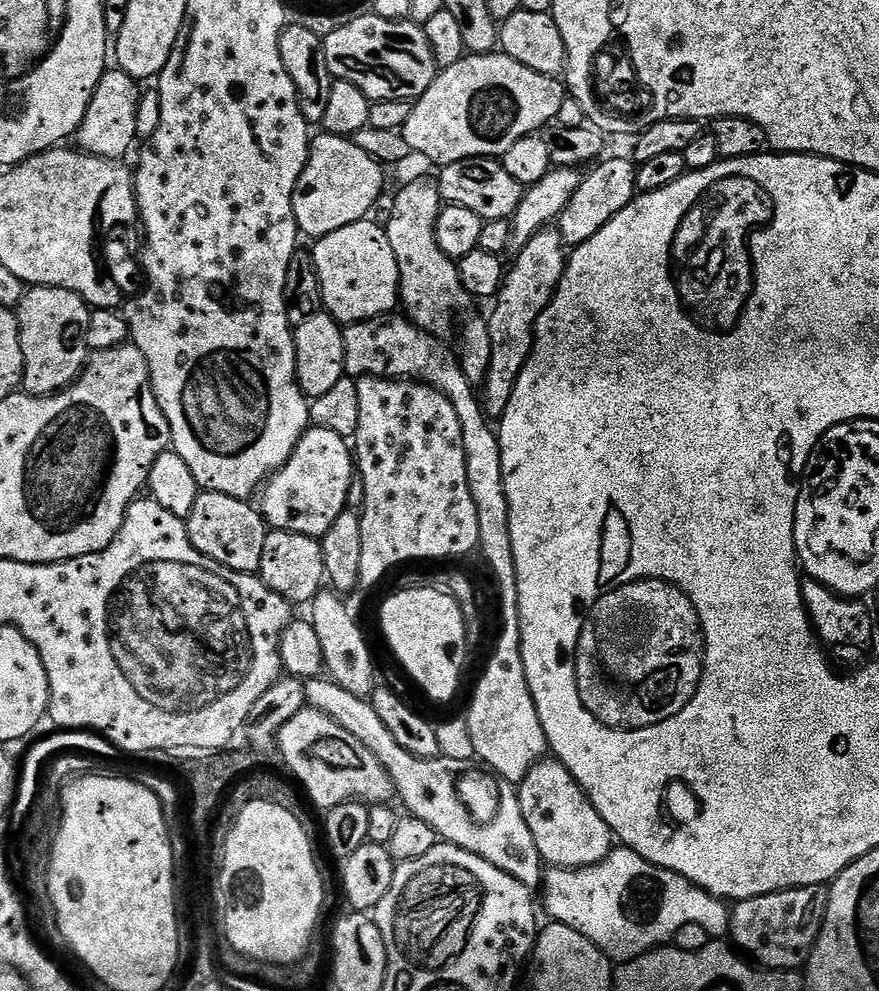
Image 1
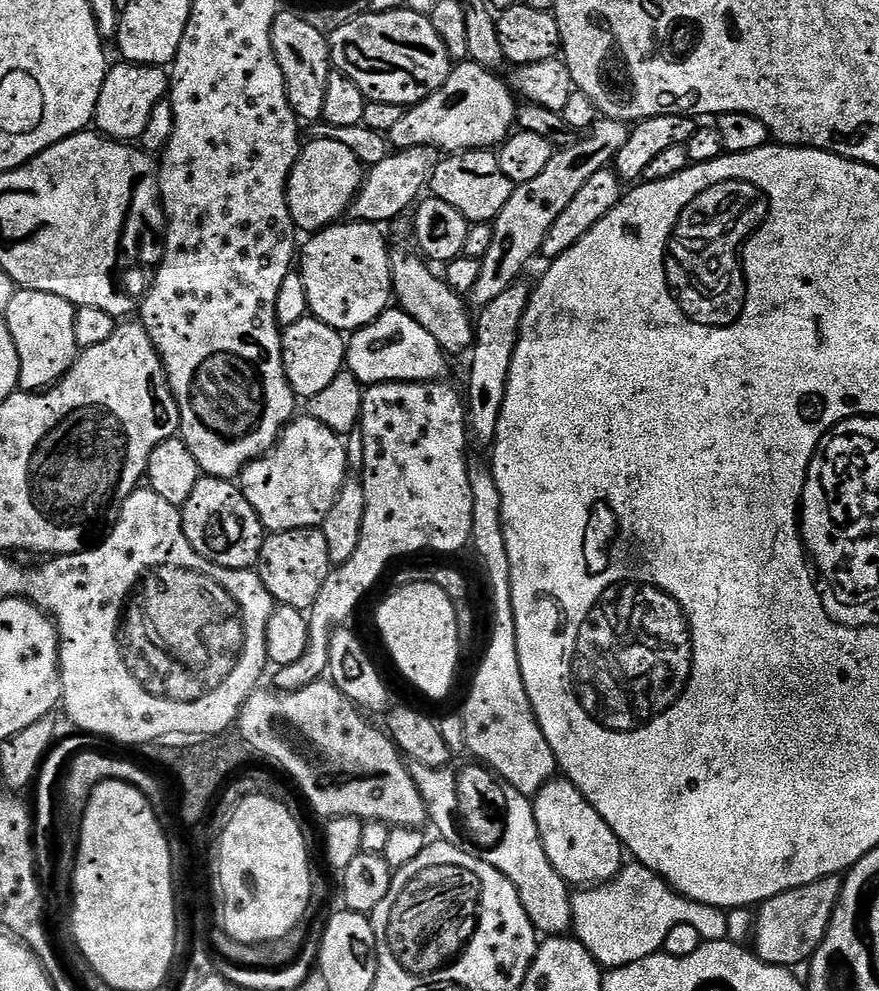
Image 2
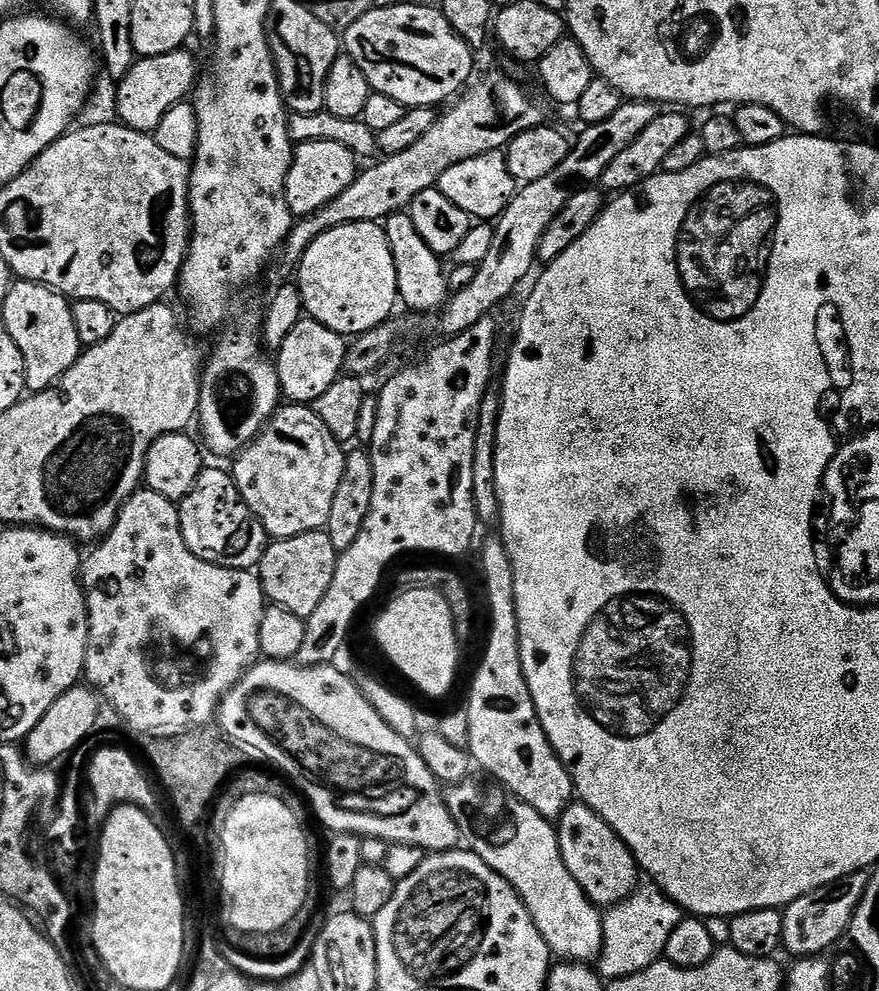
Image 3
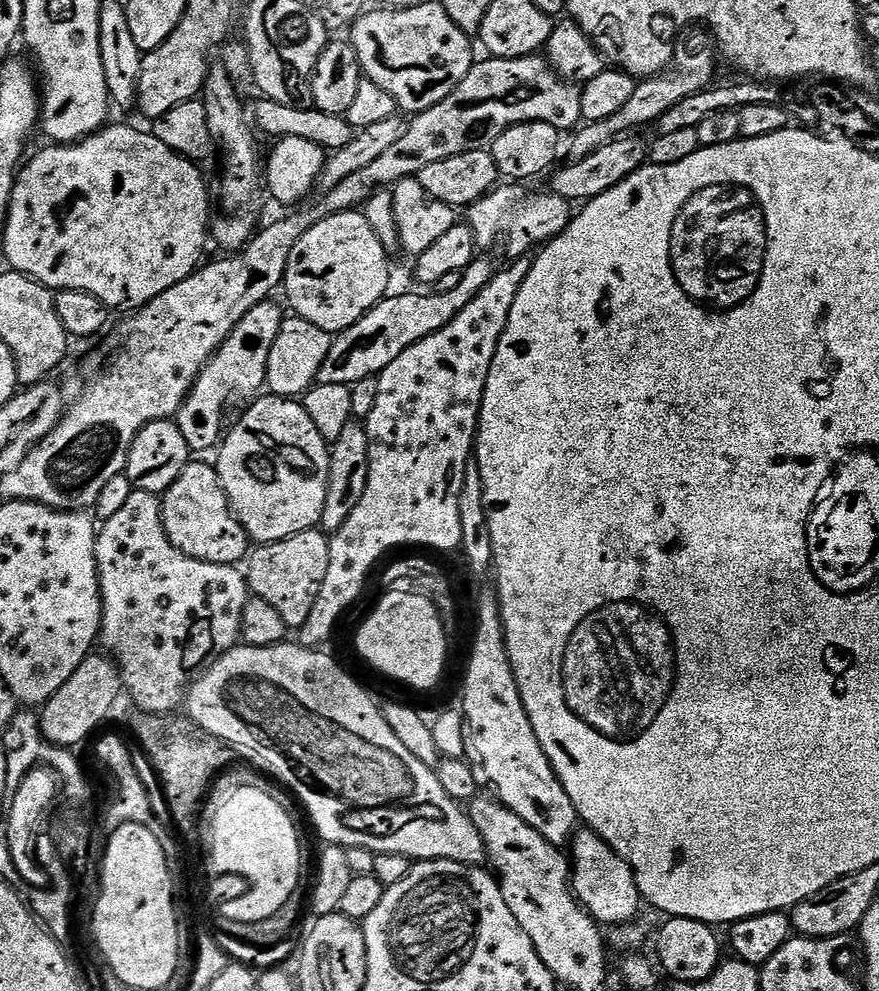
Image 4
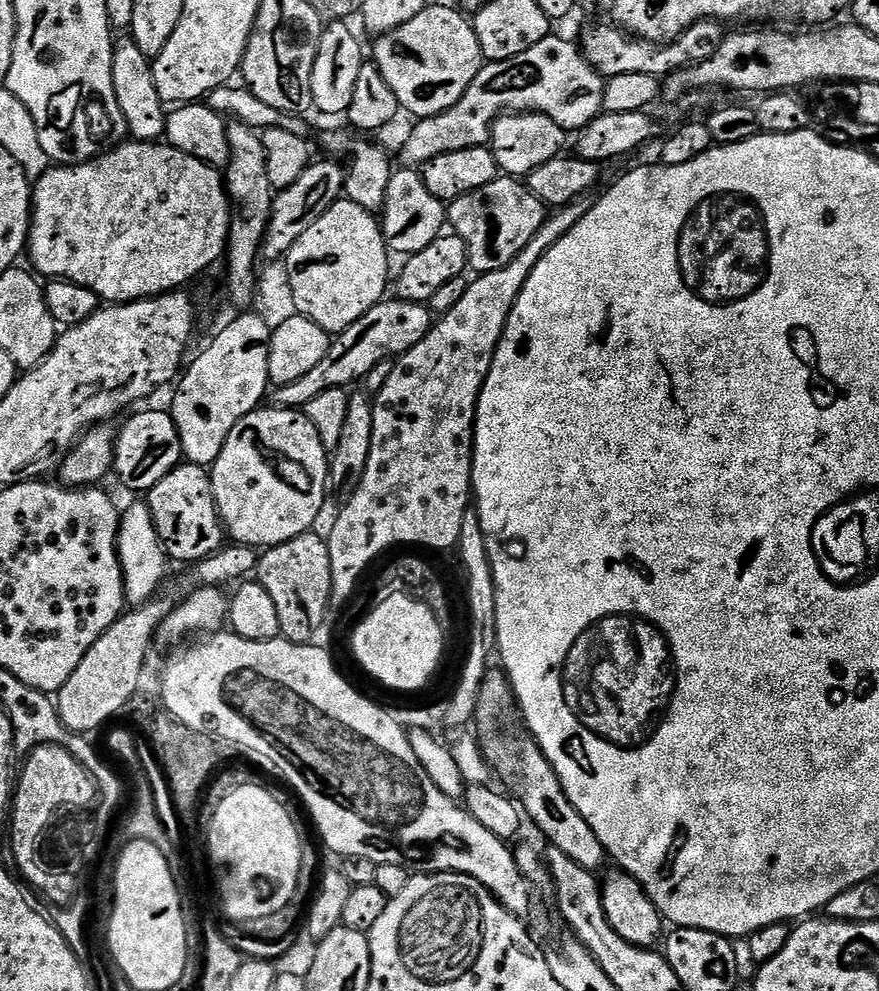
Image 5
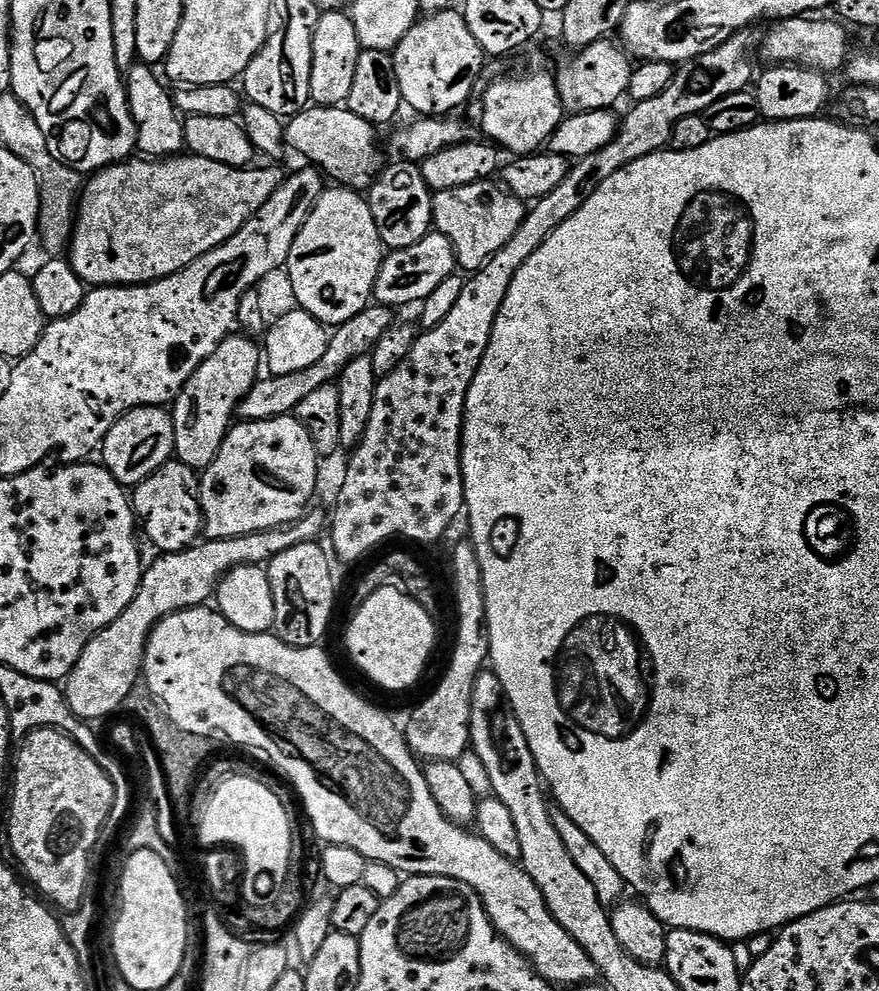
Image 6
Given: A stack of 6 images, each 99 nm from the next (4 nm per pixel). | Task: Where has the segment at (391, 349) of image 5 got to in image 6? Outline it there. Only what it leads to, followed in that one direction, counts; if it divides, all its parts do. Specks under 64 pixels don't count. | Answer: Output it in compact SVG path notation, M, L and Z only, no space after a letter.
M369 306L354 318L347 320L345 324L339 325L331 333L326 354L322 354L321 360L314 362L314 366L310 366L310 370L298 370L298 374L282 374L281 376L268 374L257 379L256 385L250 390L250 394L240 403L239 419L247 422L293 415L299 404L311 392L318 390L318 386L326 386L339 381L340 372L351 360L359 356L369 355L376 343L394 324L392 316L394 316L393 309L387 306Z

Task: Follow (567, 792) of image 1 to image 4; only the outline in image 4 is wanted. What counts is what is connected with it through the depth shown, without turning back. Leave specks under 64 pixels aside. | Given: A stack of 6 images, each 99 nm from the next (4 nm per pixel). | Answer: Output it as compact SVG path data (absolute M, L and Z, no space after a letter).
M577 831L570 841L570 887L581 908L601 926L631 924L637 919L642 897L636 876L621 856L597 832Z

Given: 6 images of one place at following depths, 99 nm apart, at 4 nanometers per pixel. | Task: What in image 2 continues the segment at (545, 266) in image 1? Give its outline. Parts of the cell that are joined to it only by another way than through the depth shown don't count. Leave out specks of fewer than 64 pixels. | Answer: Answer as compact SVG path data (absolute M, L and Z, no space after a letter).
M517 282L508 288L494 302L479 309L480 317L475 317L475 343L470 349L472 369L468 372L468 396L466 392L466 419L471 439L484 450L491 449L496 443L498 418L506 402L508 375L514 358L516 344L520 340L520 323L528 309L530 299L529 285Z

